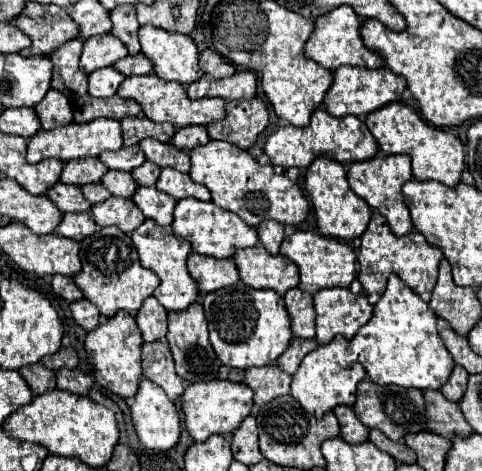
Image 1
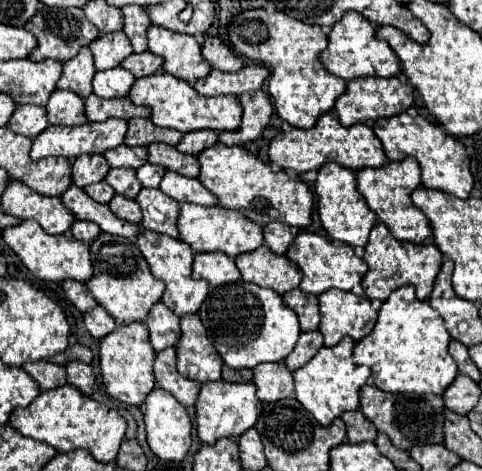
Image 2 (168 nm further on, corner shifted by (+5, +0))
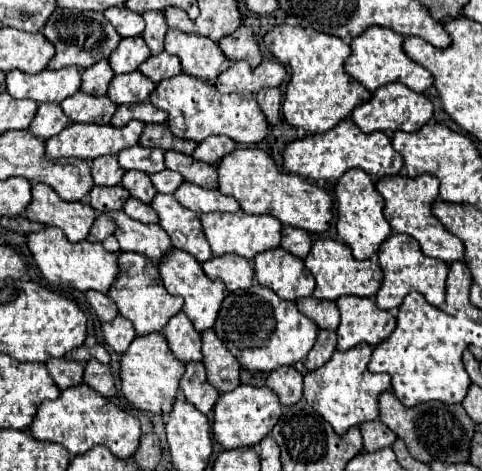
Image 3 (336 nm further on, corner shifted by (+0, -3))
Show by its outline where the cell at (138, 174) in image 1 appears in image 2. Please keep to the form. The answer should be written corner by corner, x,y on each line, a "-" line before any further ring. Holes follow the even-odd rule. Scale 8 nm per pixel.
145,164
143,168
137,168
137,178
147,188
159,188
159,182
161,182
163,174
165,174
165,168
155,166
155,164

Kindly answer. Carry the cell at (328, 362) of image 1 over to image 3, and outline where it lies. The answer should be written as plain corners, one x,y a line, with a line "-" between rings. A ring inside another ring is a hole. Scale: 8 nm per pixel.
360,343
348,351
336,351
324,367
308,371
304,375
304,399
334,427
338,435
344,435
350,427
362,421
376,419
378,395
390,389
390,375
370,373
366,369
370,355
372,355
370,345

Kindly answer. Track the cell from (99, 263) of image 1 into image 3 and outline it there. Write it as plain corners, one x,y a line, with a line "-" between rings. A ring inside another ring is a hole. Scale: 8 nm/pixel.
120,251
118,269
120,269
120,273
118,273
116,281
112,283
110,291
106,293
118,305
118,313
134,323
136,335
148,335
154,331
162,331
164,323
168,323
168,319
182,309
182,299
176,295
170,295
166,291
156,265
146,255
132,253
132,251
128,251
128,253

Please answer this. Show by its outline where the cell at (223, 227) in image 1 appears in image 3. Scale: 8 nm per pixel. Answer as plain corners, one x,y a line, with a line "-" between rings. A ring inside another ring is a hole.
244,211
236,213
202,213
200,215
204,235
210,243
212,255
224,255
224,253
236,253
246,259
252,259
256,253
274,249
280,245
280,221
272,215
248,215

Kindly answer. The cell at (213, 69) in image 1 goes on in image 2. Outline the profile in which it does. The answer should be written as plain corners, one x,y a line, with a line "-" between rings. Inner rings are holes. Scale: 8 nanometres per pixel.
207,36
205,44
203,44
203,58
213,68
219,68
219,70
225,70
225,72
237,72
245,66
243,58
239,58
235,54
235,50
217,36

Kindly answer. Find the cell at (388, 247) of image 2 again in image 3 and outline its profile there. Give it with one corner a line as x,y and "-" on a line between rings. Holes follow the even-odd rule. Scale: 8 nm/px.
392,233
378,251
378,261
380,261
380,269
384,273
384,281
382,287
376,293
376,305
382,309
396,309
404,295
408,295
408,291
418,291
426,297
426,301
434,307
440,307
444,303
444,291
446,291
446,275
448,275
448,265
442,259
434,259
434,257
426,257
420,251
420,245
416,243
416,239
402,235
402,233

